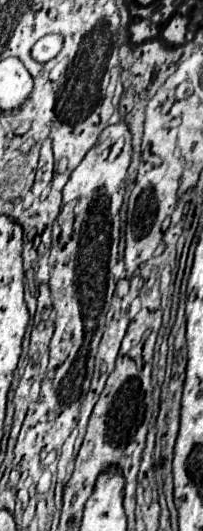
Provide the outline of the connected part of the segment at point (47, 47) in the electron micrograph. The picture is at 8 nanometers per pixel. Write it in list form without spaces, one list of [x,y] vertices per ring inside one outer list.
[[[57,34],[43,36],[43,38],[41,38],[41,40],[37,40],[37,42],[35,42],[35,46],[31,48],[31,56],[33,56],[33,60],[37,60],[37,62],[51,60],[53,56],[57,56],[57,54],[59,54],[61,44],[63,44],[63,40],[61,40],[61,36],[57,36]]]

